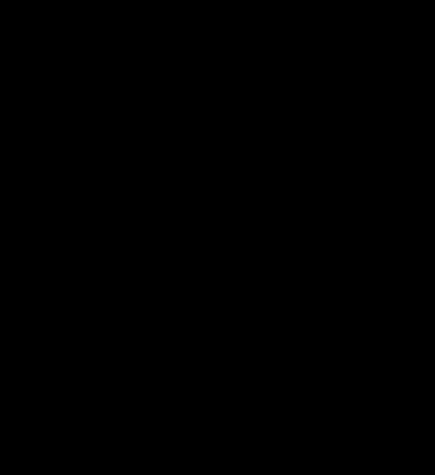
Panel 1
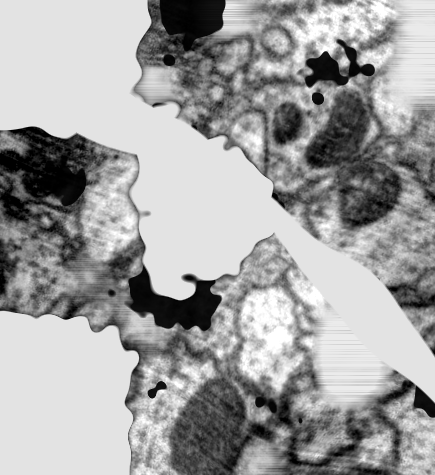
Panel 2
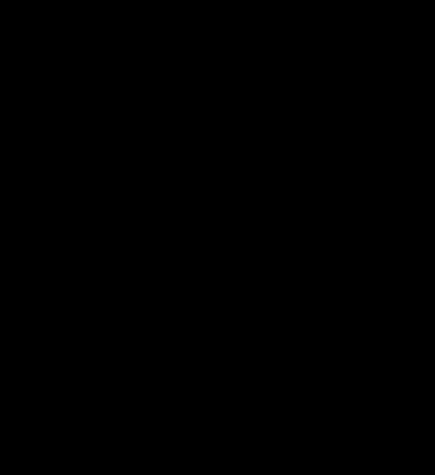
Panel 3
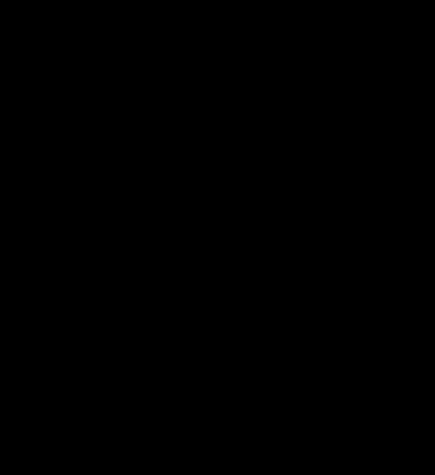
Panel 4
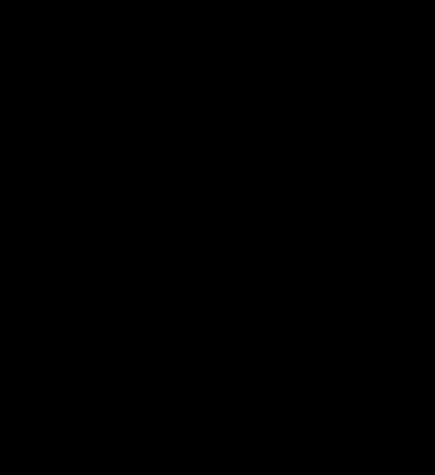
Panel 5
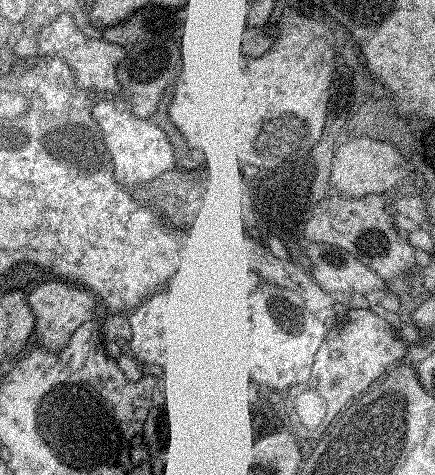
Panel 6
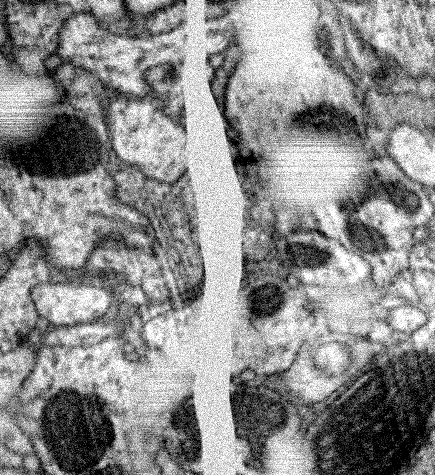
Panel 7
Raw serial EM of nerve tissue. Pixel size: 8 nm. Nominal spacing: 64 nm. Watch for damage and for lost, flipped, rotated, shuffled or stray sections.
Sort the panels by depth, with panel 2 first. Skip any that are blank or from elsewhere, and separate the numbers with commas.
2, 7, 6

